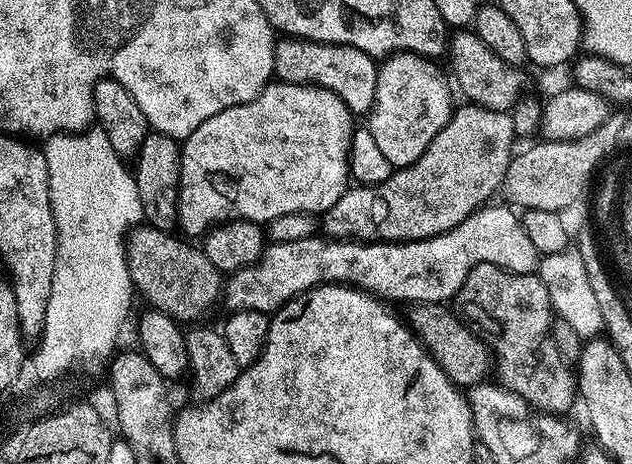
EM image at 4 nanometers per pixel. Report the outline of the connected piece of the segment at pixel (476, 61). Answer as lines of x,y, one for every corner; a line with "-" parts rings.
458,28
448,38
447,58
451,67
450,74
460,87
465,99
478,107
508,112
522,95
523,71
510,66
497,53
493,53
489,45
470,28

